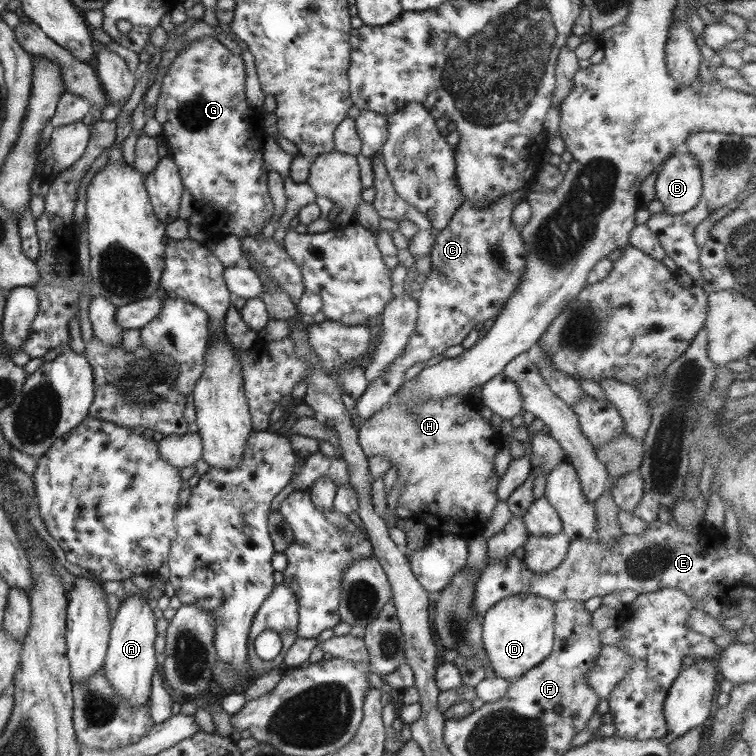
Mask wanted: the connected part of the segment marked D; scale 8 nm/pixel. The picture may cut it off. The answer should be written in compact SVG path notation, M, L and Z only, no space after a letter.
M524 592L506 596L492 604L491 608L487 608L482 616L481 644L485 658L489 662L489 673L492 673L493 677L513 681L543 662L553 646L554 612L553 601Z

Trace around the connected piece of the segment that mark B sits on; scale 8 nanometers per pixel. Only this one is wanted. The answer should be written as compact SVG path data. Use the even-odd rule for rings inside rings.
M685 148L678 149L661 164L655 185L656 200L661 203L664 215L681 215L693 209L699 201L702 192L701 171L697 167L697 161Z

